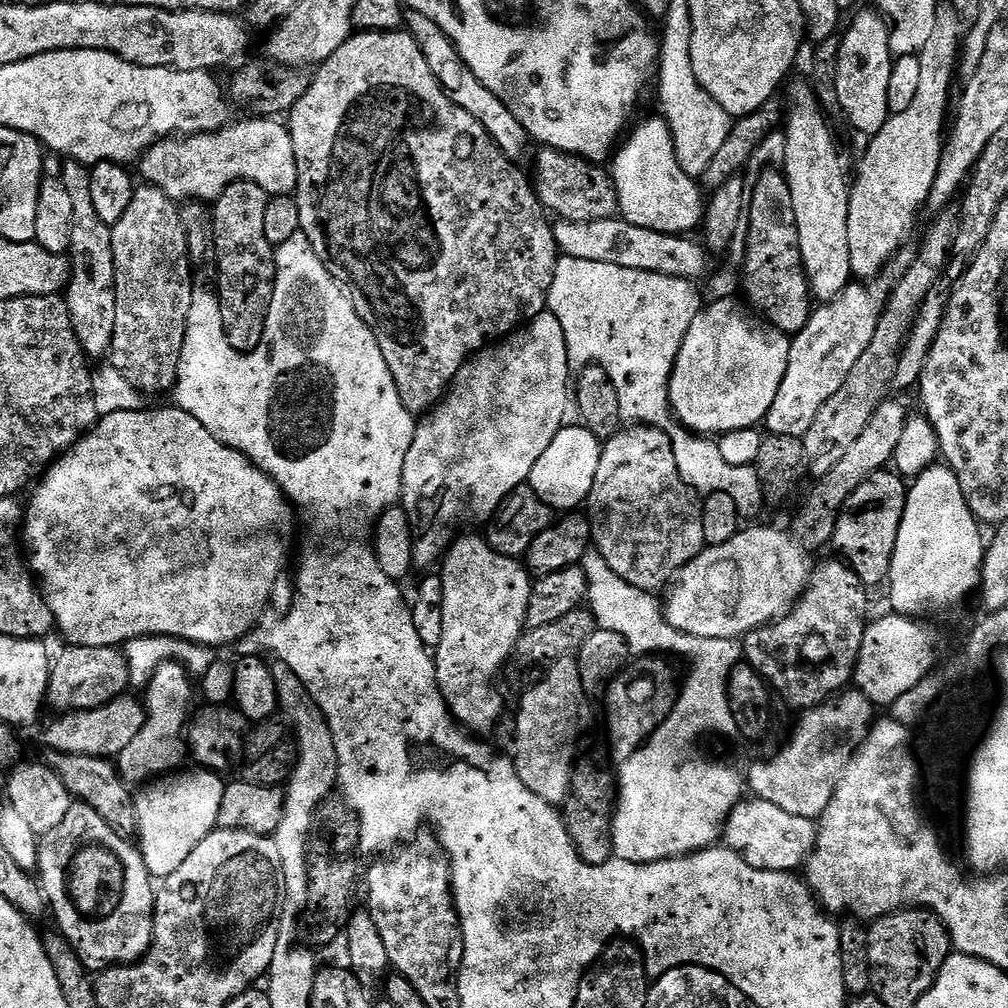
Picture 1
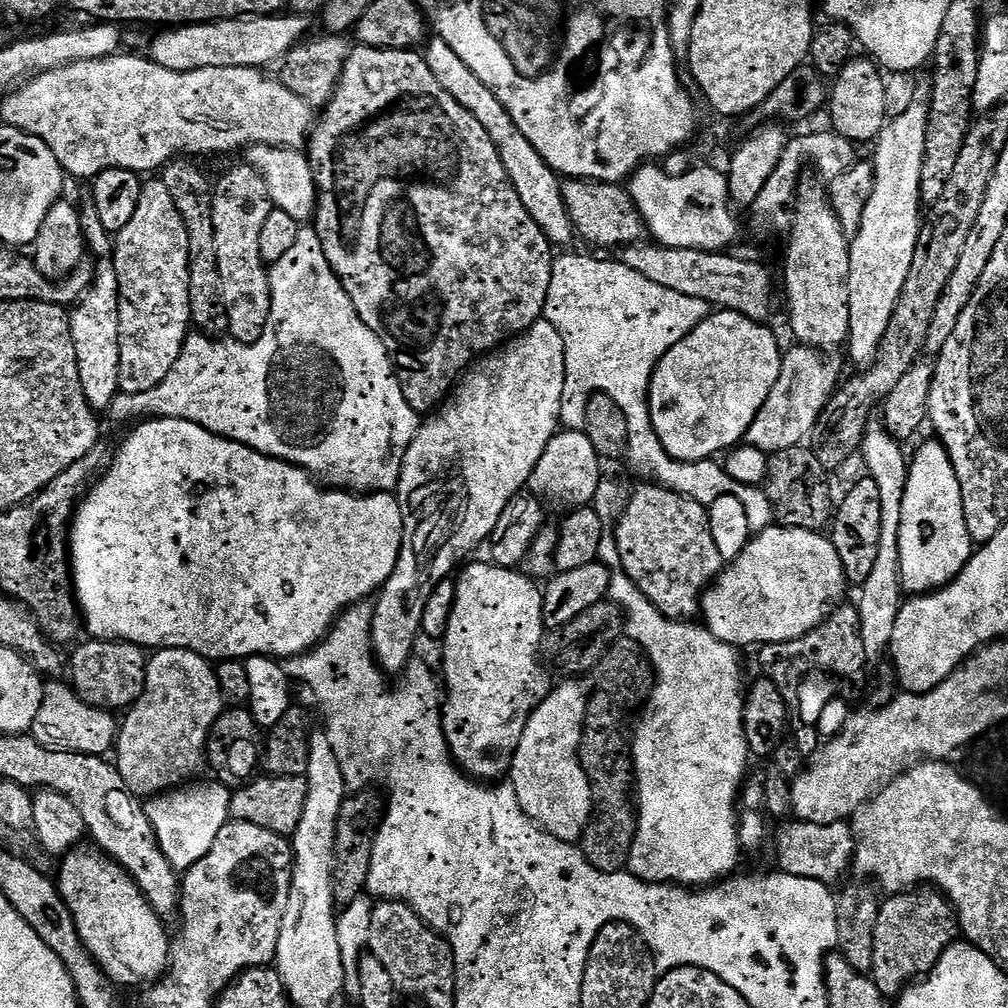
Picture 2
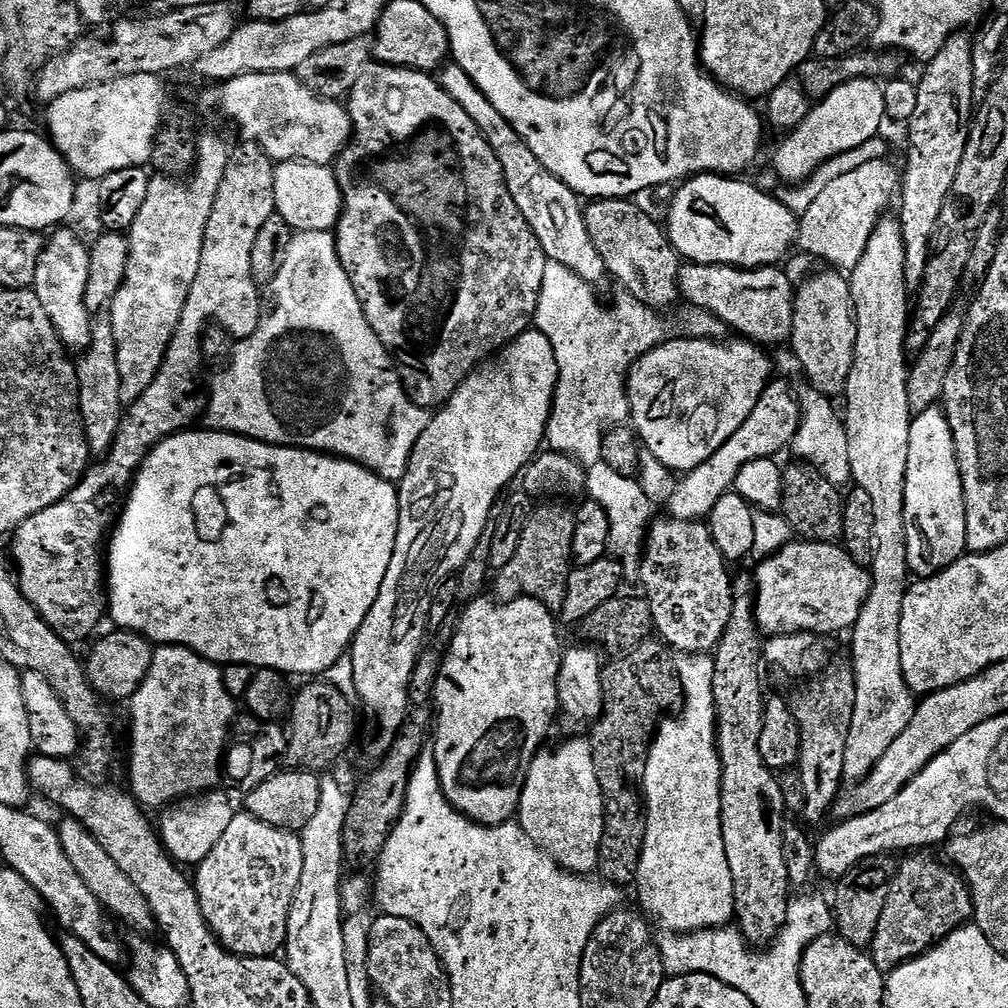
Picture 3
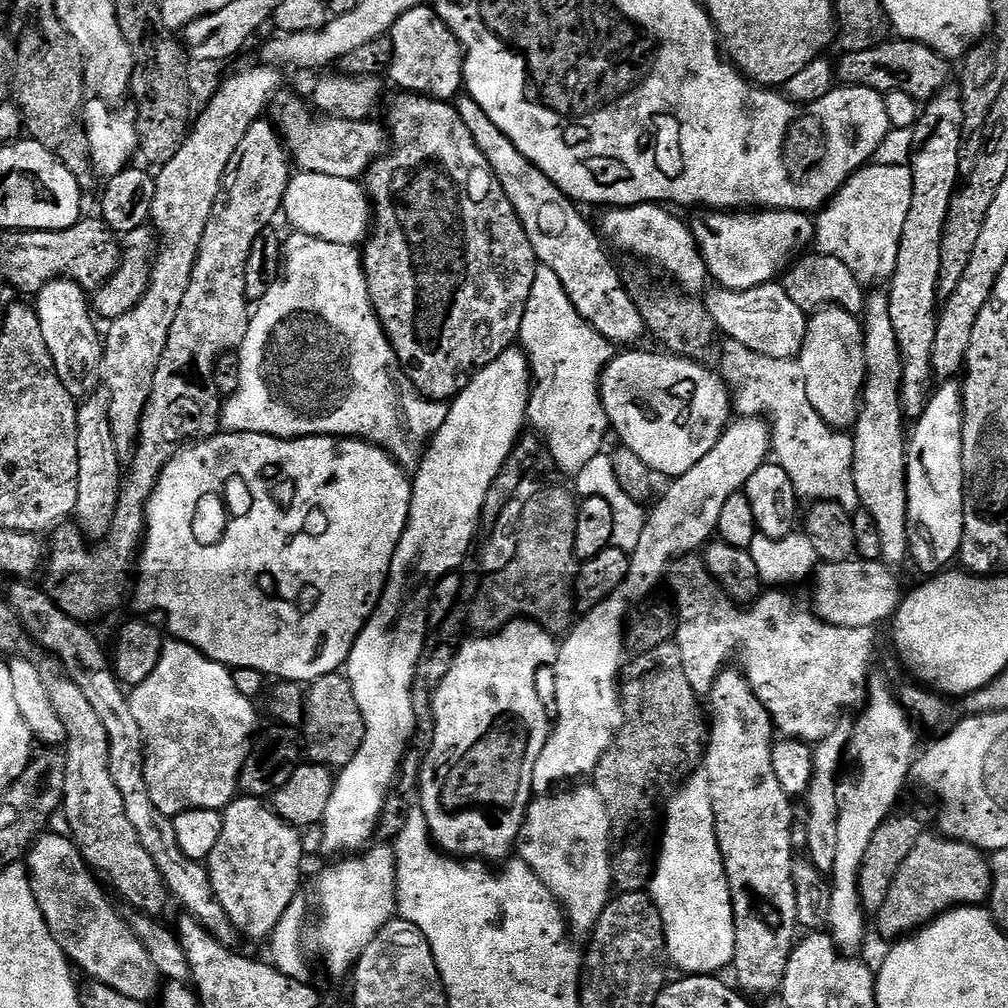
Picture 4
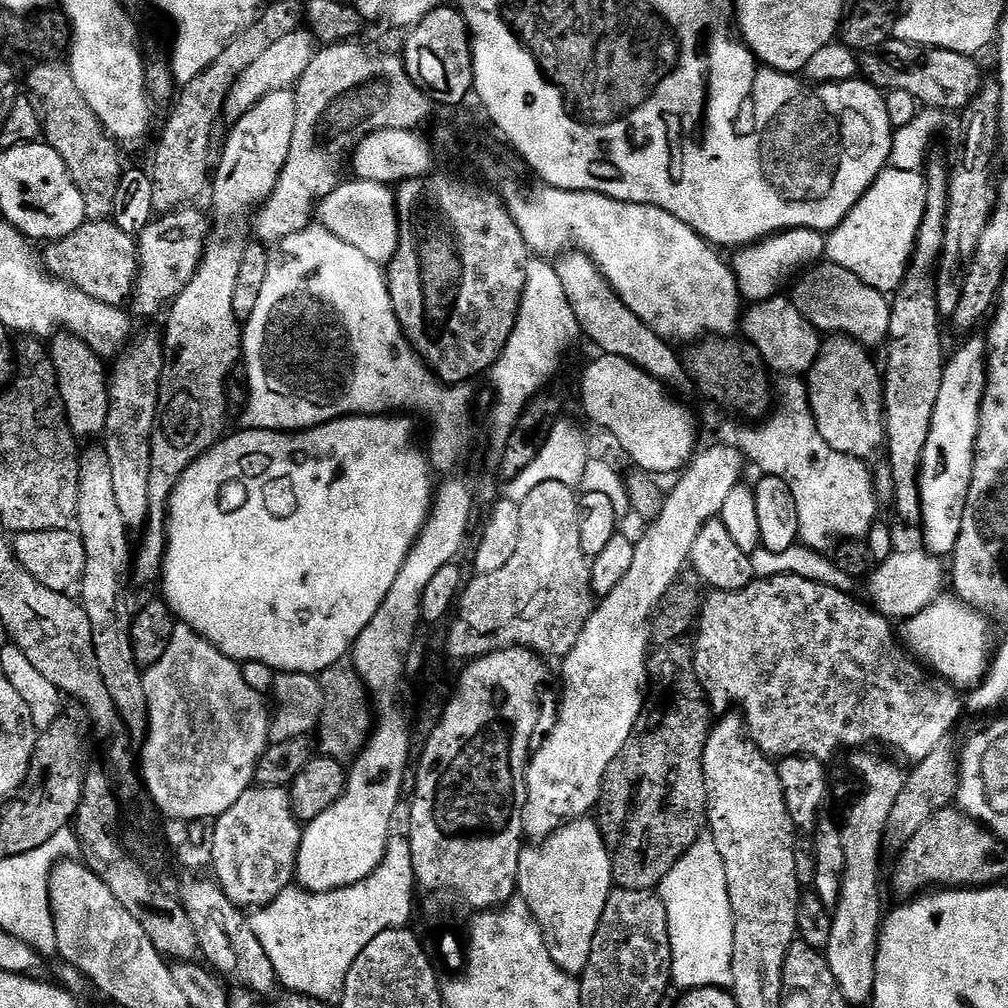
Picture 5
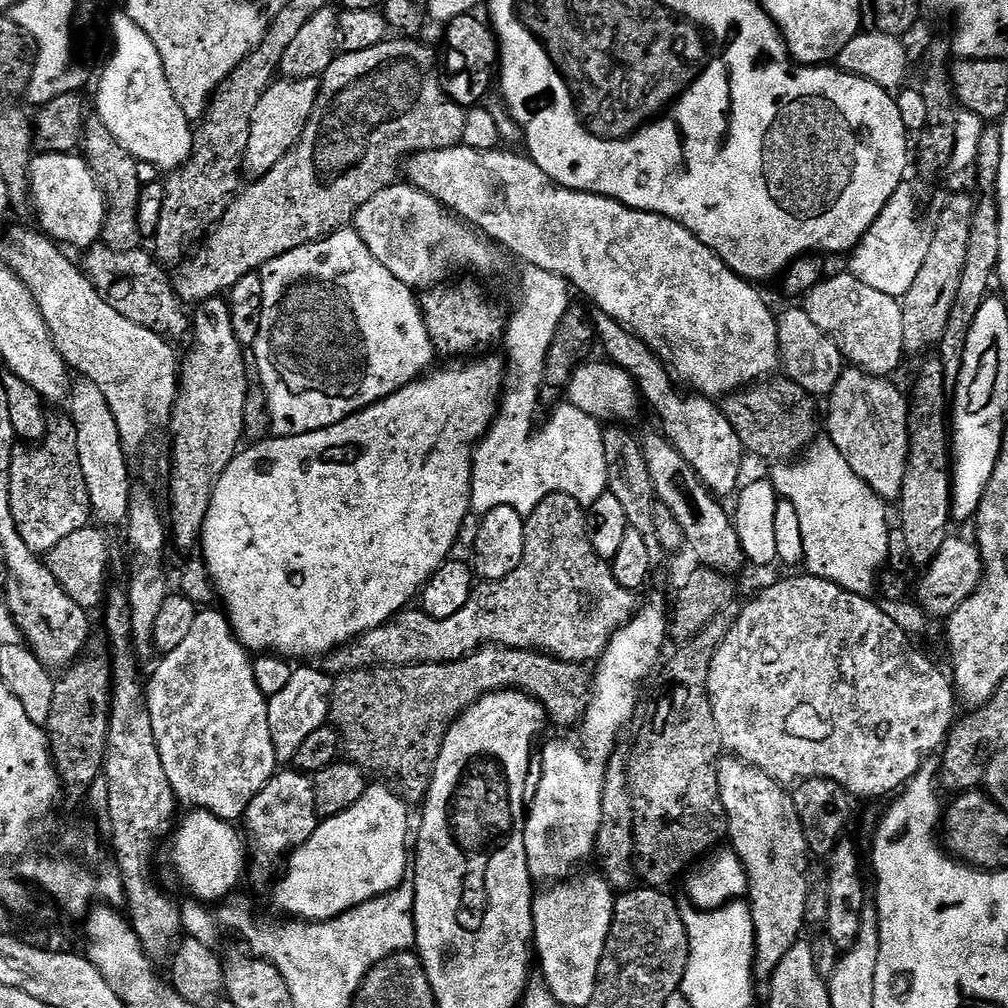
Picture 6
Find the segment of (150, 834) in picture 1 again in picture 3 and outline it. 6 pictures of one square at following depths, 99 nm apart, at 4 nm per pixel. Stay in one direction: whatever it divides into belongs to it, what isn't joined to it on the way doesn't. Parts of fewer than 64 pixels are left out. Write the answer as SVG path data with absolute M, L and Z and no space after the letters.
M213 790L198 796L189 796L163 809L164 816L158 820L158 835L168 855L181 866L199 866L218 846L218 838L226 834L234 815L232 804L224 790Z

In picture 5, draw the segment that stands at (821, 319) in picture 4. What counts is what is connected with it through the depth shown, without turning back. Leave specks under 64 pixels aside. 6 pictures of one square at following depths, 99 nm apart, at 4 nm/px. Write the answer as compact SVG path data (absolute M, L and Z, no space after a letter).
M839 334L823 341L820 356L807 377L808 402L812 405L812 413L818 422L818 430L834 450L847 456L853 456L865 462L871 461L876 451L883 449L886 444L886 380L876 369L872 356L867 347L859 344L849 336Z

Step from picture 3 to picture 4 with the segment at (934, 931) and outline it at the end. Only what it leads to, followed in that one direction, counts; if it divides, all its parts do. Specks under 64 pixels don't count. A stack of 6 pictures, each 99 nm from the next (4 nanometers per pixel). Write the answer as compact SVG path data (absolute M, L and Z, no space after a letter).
M925 834L902 862L886 902L875 913L874 924L884 936L907 938L932 923L943 912L961 906L980 906L992 894L992 865L989 857L973 844L951 840L943 834Z

